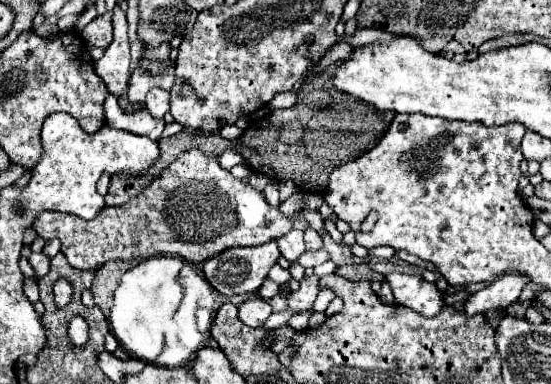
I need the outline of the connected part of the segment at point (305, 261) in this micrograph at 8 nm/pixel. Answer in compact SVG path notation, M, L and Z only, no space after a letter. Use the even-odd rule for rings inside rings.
M319 249L319 251L305 251L299 259L297 259L297 263L299 265L303 265L305 269L307 267L315 267L315 265L321 265L323 261L327 261L329 259L329 253L325 251L325 249Z

